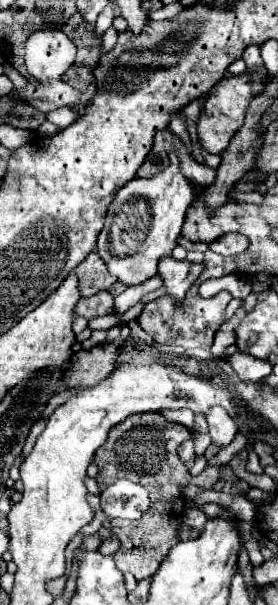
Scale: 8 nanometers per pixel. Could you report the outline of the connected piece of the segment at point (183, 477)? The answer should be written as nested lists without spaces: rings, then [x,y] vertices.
[[[155,413],[131,415],[109,431],[107,441],[95,453],[95,465],[99,467],[99,475],[97,475],[99,489],[105,489],[119,477],[127,477],[147,487],[151,495],[151,507],[139,521],[133,523],[133,527],[113,529],[113,533],[121,541],[121,549],[113,555],[113,559],[119,571],[133,573],[137,581],[153,577],[159,563],[167,557],[169,549],[177,545],[177,529],[183,515],[181,513],[183,501],[179,487],[183,483],[191,483],[189,469],[185,467],[185,463],[181,463],[177,455],[177,447],[183,443],[183,439],[189,437],[191,433],[183,425],[171,423],[163,415],[155,415]]]

